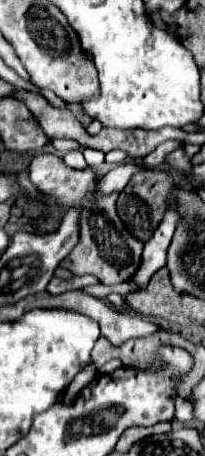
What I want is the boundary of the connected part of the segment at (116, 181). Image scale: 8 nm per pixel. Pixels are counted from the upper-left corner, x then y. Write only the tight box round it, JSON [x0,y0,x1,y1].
[98,163,142,193]

